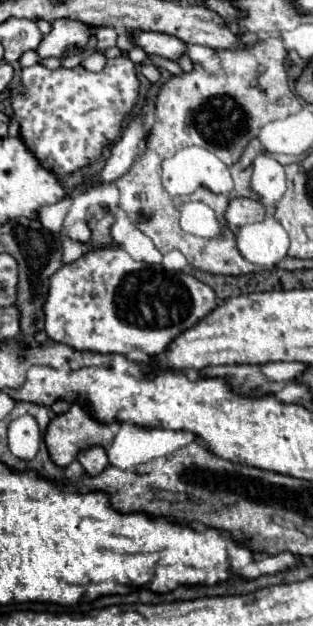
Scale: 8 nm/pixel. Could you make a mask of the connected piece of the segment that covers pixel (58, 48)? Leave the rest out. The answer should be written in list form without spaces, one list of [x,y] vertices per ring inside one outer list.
[[[55,20],[53,22],[53,30],[43,36],[43,42],[37,48],[37,54],[41,58],[61,58],[67,46],[85,46],[87,40],[91,36],[91,26],[83,24],[83,22],[75,22],[75,20]]]

